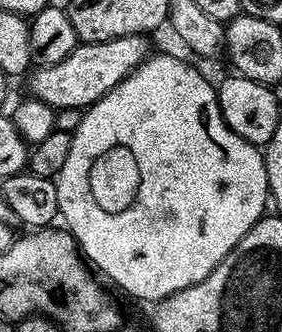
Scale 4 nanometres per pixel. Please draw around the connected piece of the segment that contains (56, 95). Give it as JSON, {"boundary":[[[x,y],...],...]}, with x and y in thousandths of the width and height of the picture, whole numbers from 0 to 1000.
{"boundary":[[[440,108],[333,133],[277,130],[273,145],[252,151],[238,175],[223,175],[223,187],[195,187],[195,199],[131,205],[99,232],[103,277],[117,295],[199,331],[230,322],[309,328],[351,307],[351,295],[365,295],[397,265],[422,259],[436,235],[461,229],[489,193],[521,178],[535,157],[521,123],[514,108]]]}

